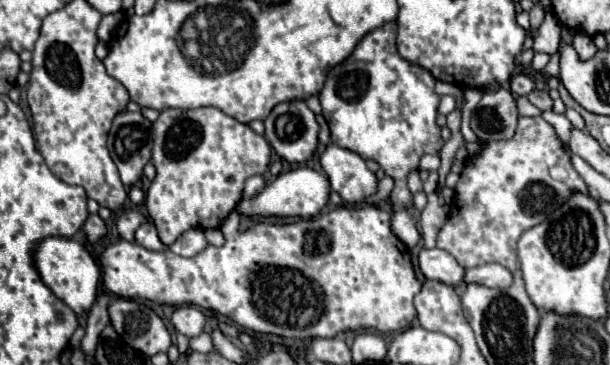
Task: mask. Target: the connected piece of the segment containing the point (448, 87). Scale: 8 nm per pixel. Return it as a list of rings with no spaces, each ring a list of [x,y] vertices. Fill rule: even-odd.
[[[436,82],[436,92],[440,94],[440,96],[444,96],[444,94],[452,94],[452,96],[456,96],[456,100],[458,100],[458,108],[462,106],[462,90],[458,88],[458,86],[454,86],[454,84],[448,84],[448,82]]]

